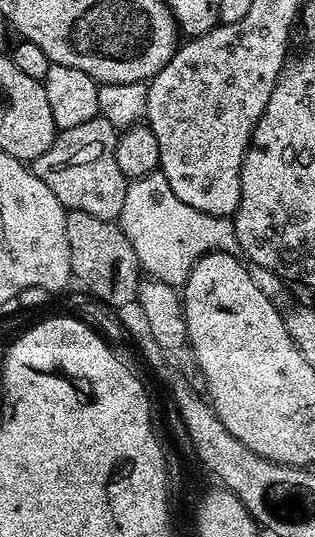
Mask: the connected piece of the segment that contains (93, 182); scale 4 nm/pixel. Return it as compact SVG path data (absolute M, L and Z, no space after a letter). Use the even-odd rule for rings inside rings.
M102 116L87 120L87 124L75 124L75 128L60 131L54 138L51 148L47 148L43 156L39 156L32 162L33 174L39 176L39 180L43 180L47 188L51 188L51 192L55 192L59 204L65 207L66 211L78 210L90 213L91 216L101 217L105 221L117 220L123 208L127 187L127 179L119 170L118 161L115 160L118 135L119 130Z

